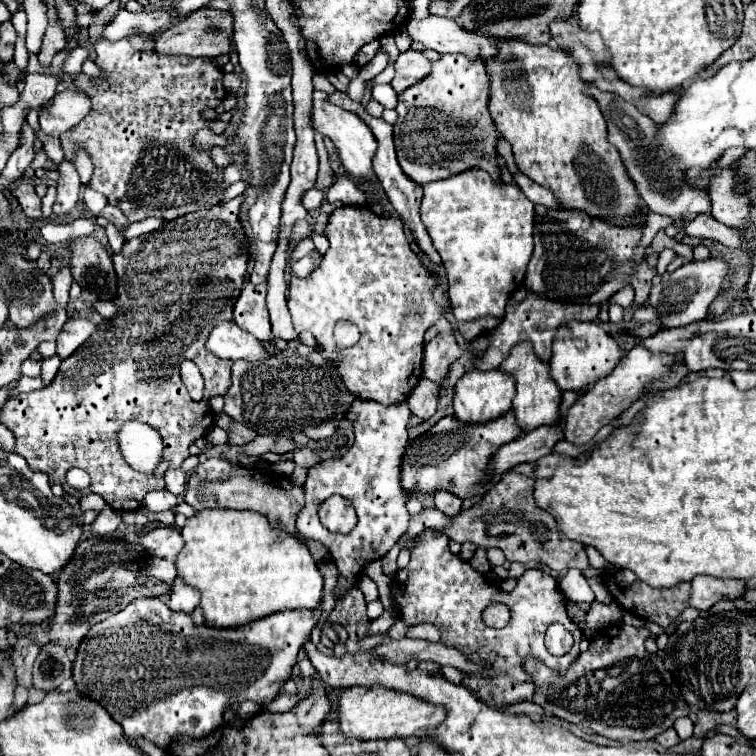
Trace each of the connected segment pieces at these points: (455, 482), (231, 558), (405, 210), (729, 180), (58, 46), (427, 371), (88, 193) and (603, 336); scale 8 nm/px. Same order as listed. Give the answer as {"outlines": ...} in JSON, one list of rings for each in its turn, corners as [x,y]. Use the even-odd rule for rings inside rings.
{"outlines":[[[[508,412],[504,420],[492,420],[492,424],[480,424],[480,428],[464,428],[454,416],[446,416],[440,422],[436,422],[426,434],[420,434],[418,438],[408,442],[406,452],[402,456],[402,466],[400,466],[402,468],[400,484],[408,494],[416,494],[416,496],[434,494],[438,490],[452,492],[458,498],[472,498],[474,494],[484,494],[484,486],[480,484],[480,472],[484,472],[484,464],[488,464],[488,456],[492,456],[492,452],[496,452],[500,444],[506,444],[516,436],[520,436],[520,432],[516,432],[516,426],[512,426],[512,412]]],[[[210,508],[210,510],[204,510],[204,512],[196,512],[196,516],[192,516],[186,526],[182,528],[182,538],[184,538],[184,548],[180,550],[180,554],[176,556],[176,570],[178,570],[178,576],[184,580],[184,584],[188,586],[194,586],[196,590],[200,590],[202,598],[200,598],[200,608],[204,612],[204,620],[208,626],[212,628],[240,628],[240,626],[246,626],[258,618],[264,618],[264,616],[270,616],[274,612],[280,612],[280,610],[314,610],[320,606],[322,602],[322,574],[318,570],[318,564],[312,560],[308,548],[294,536],[280,536],[276,532],[276,528],[272,528],[266,520],[266,516],[260,516],[256,512],[236,512],[236,510],[218,510],[218,508]]],[[[336,90],[334,94],[328,94],[326,100],[330,100],[330,104],[336,104],[336,106],[342,106],[342,108],[346,108],[346,110],[352,110],[352,112],[360,114],[360,118],[372,128],[372,132],[374,132],[374,136],[376,136],[376,140],[378,140],[378,152],[376,152],[374,168],[376,168],[376,176],[380,176],[380,186],[384,188],[384,192],[386,192],[386,196],[388,196],[388,200],[390,200],[390,204],[394,206],[394,210],[396,210],[396,214],[398,214],[398,218],[400,218],[400,220],[408,226],[408,230],[412,232],[412,236],[414,236],[416,244],[420,246],[420,250],[426,254],[426,258],[428,258],[432,264],[440,266],[442,260],[440,260],[440,256],[438,256],[438,252],[436,252],[436,248],[434,248],[434,244],[432,244],[432,240],[430,240],[430,236],[428,236],[428,232],[426,232],[422,220],[420,220],[422,186],[416,184],[414,180],[410,180],[410,178],[402,172],[402,168],[400,168],[400,164],[398,164],[398,160],[396,160],[396,150],[394,150],[394,140],[392,140],[392,126],[386,124],[382,118],[372,118],[372,116],[368,116],[368,114],[364,112],[364,108],[360,106],[360,102],[352,102],[346,94],[342,94],[342,92],[338,92],[338,90]]],[[[732,166],[712,178],[708,194],[712,200],[712,216],[716,220],[720,220],[726,226],[734,226],[734,228],[748,226],[748,206],[752,202],[750,192],[734,190]]],[[[50,26],[46,28],[44,32],[44,38],[42,38],[42,48],[38,52],[38,58],[40,58],[40,64],[42,66],[48,66],[52,56],[62,50],[66,46],[66,38],[64,38],[64,28],[62,26]]],[[[440,318],[434,324],[434,328],[438,330],[438,336],[434,340],[430,340],[424,348],[422,376],[438,382],[440,378],[446,376],[446,370],[450,368],[450,364],[462,354],[462,348],[458,346],[454,332],[452,332],[452,324],[446,318]]],[[[91,188],[86,189],[83,200],[86,207],[95,215],[95,217],[100,214],[107,204],[104,195]]],[[[572,320],[563,324],[554,336],[552,357],[550,359],[550,376],[556,386],[566,390],[582,390],[590,386],[590,382],[602,380],[608,376],[622,360],[622,350],[616,340],[600,325],[594,322],[578,322]]]]}

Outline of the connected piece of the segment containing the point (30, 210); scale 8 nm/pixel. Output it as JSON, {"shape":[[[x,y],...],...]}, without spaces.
{"shape":[[[20,178],[20,180],[12,182],[8,188],[12,190],[14,198],[18,200],[18,204],[22,206],[22,210],[26,212],[28,218],[40,218],[42,216],[42,202],[34,190],[34,184],[30,184],[30,180]]]}

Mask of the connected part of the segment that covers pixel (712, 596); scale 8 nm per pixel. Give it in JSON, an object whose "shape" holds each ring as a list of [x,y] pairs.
{"shape":[[[696,576],[692,580],[688,606],[698,610],[708,610],[720,600],[734,600],[744,594],[744,584],[736,580],[720,580],[712,576]]]}

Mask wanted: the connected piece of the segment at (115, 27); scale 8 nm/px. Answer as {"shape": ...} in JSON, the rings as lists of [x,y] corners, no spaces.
{"shape":[[[164,8],[152,12],[128,12],[120,10],[116,18],[104,26],[100,40],[122,40],[130,36],[152,36],[160,28],[172,24],[172,14]]]}

